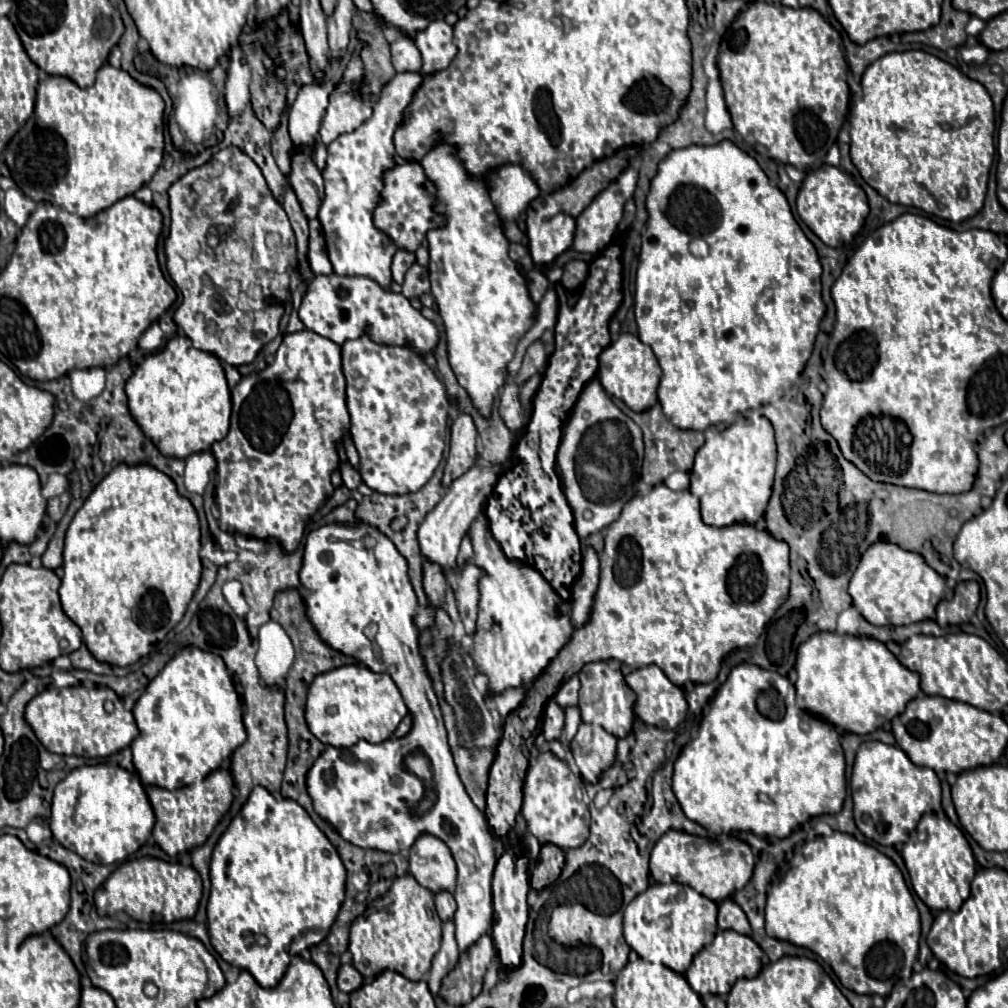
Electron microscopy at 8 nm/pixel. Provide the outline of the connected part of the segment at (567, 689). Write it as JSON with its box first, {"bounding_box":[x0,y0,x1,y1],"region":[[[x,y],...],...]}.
{"bounding_box":[554,676,580,708],"region":[[[572,676],[566,684],[562,684],[562,688],[556,692],[554,700],[560,708],[568,708],[568,706],[578,706],[578,690],[580,690],[580,680],[578,676]]]}

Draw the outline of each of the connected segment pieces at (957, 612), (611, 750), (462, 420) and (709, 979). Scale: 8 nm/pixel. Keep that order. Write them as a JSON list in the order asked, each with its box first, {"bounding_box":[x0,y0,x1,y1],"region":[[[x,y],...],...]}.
[{"bounding_box":[936,582,981,628],"region":[[[958,582],[954,598],[941,601],[936,608],[936,622],[944,628],[950,624],[966,624],[978,608],[981,594],[976,582]]]},{"bounding_box":[570,724,616,784],"region":[[[580,724],[570,748],[584,780],[590,784],[596,784],[616,760],[616,738],[594,724]]]},{"bounding_box":[442,412,478,486],"region":[[[460,412],[450,426],[450,456],[444,468],[442,478],[444,486],[450,486],[452,480],[462,476],[462,472],[470,470],[476,458],[476,444],[478,444],[478,432],[474,420],[470,414]]]},{"bounding_box":[686,930,764,996],"region":[[[720,930],[714,936],[714,942],[706,946],[698,956],[694,956],[686,972],[686,980],[692,986],[692,990],[700,996],[708,992],[716,996],[726,996],[738,978],[754,978],[762,970],[762,966],[764,966],[764,952],[750,936],[742,936],[730,930]]]}]

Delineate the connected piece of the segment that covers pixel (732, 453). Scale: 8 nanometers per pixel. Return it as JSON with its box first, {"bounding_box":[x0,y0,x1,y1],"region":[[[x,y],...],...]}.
{"bounding_box":[690,416,776,526],"region":[[[764,416],[740,418],[722,434],[706,440],[696,452],[690,472],[690,492],[700,500],[700,514],[708,526],[756,524],[772,496],[776,444],[772,424]]]}

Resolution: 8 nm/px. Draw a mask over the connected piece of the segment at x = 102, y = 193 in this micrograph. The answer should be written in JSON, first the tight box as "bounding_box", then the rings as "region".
{"bounding_box":[4,64,164,218],"region":[[[110,64],[98,70],[96,84],[78,88],[64,76],[42,76],[34,114],[10,140],[4,150],[4,162],[16,186],[34,202],[50,202],[82,218],[96,216],[114,202],[132,196],[150,182],[162,164],[164,150],[164,102],[156,90],[138,84],[124,70]]]}

